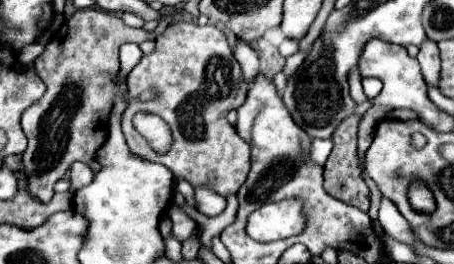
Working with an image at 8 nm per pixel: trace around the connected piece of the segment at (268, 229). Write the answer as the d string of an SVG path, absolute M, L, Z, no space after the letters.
M297 199L267 203L253 211L247 221L247 233L259 242L271 242L299 235L303 227L305 215Z

